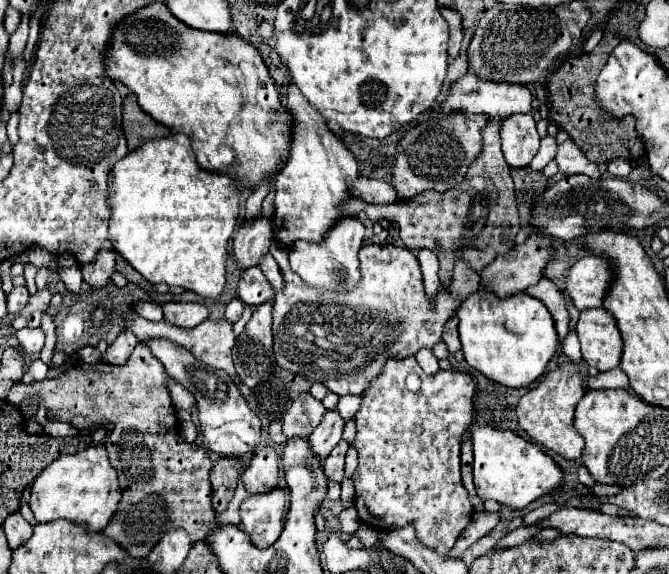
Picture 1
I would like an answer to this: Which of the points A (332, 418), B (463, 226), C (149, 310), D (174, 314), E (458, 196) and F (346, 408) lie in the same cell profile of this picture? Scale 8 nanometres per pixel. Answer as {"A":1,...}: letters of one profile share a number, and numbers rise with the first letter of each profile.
{"A":1,"B":2,"C":3,"D":4,"E":2,"F":5}

